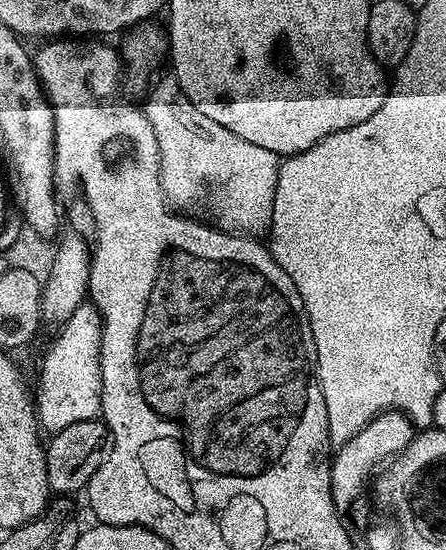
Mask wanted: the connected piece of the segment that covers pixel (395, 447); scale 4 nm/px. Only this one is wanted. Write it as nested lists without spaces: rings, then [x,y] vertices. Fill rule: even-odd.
[[[386,412],[370,420],[351,441],[346,442],[332,455],[331,488],[338,514],[348,515],[354,508],[362,505],[361,497],[365,494],[365,481],[372,476],[373,469],[381,465],[384,467],[390,460],[404,454],[414,437],[415,427],[404,413]]]

